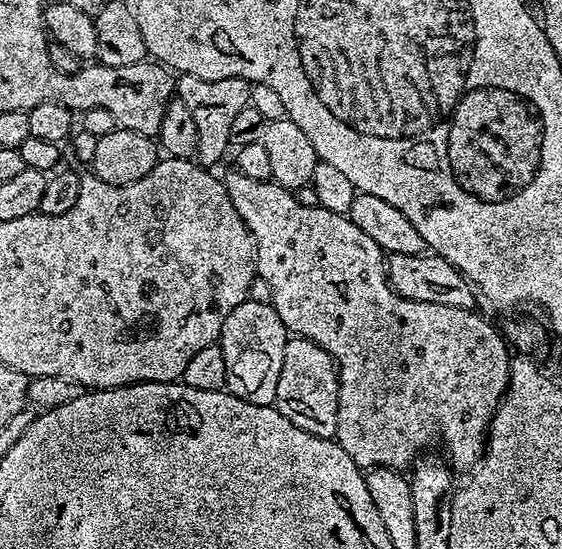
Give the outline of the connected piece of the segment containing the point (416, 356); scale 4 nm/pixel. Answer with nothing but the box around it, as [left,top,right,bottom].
[222,170,513,472]

